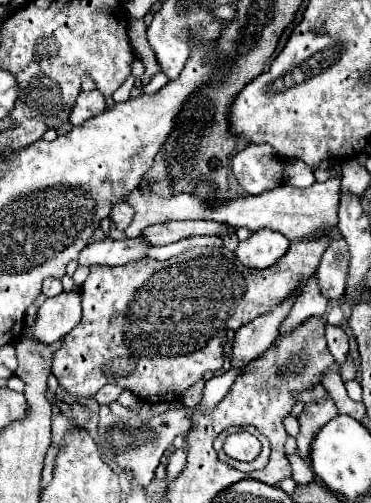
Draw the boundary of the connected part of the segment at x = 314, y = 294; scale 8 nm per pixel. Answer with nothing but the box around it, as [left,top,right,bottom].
[280,277,328,333]

